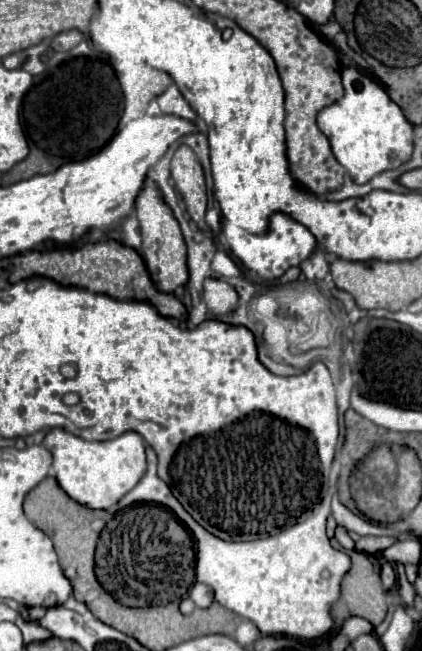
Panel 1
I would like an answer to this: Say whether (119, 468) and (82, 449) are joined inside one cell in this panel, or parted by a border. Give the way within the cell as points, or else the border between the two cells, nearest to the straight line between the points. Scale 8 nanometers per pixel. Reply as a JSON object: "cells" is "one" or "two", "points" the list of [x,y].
{"cells":"one","points":[[96,466]]}

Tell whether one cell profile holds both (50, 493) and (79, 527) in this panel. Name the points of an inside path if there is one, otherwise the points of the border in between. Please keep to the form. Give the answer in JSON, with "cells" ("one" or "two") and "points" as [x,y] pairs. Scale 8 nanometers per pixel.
{"cells":"one","points":[[66,509]]}

